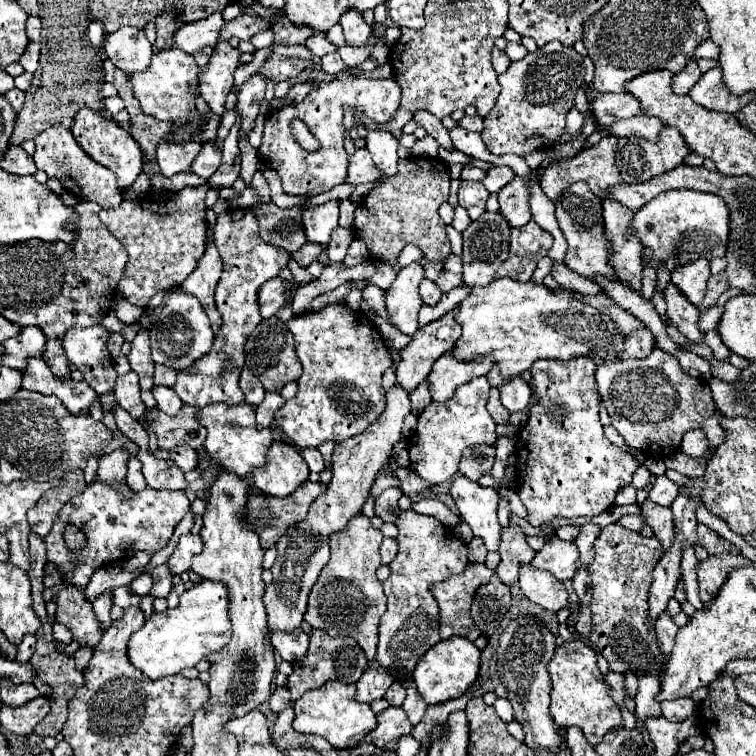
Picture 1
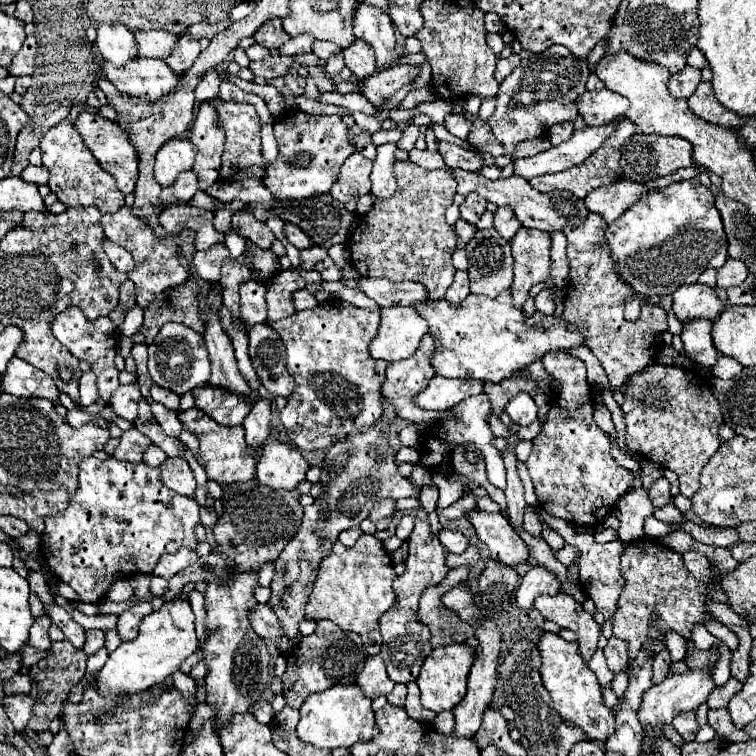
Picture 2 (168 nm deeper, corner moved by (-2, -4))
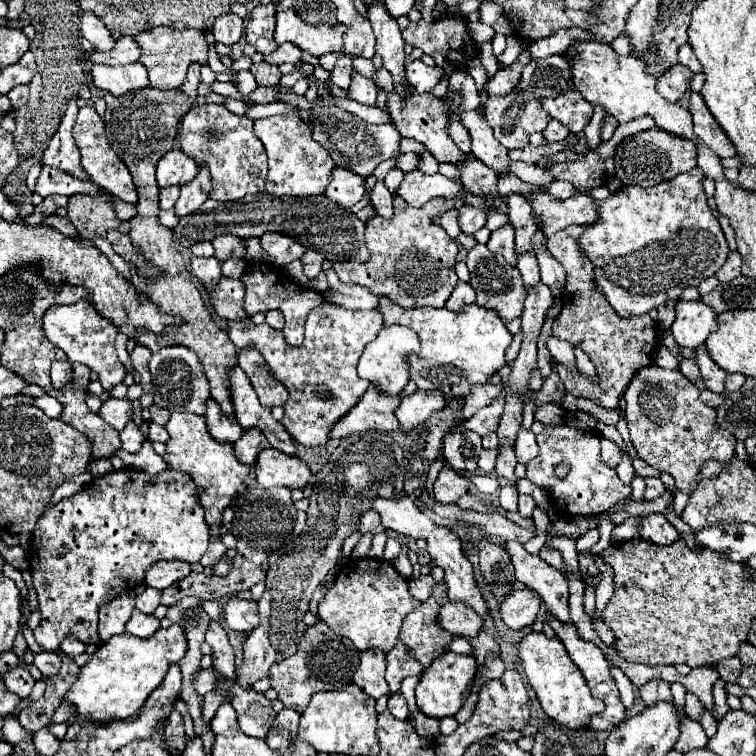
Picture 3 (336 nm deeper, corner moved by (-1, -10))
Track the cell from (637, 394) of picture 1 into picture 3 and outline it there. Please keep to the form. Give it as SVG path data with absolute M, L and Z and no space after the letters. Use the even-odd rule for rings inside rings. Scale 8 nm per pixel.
M647 366L625 390L625 414L637 456L653 468L673 476L679 492L691 494L701 480L701 466L709 460L726 465L735 452L737 440L715 420L715 410L701 402L699 388L679 370Z

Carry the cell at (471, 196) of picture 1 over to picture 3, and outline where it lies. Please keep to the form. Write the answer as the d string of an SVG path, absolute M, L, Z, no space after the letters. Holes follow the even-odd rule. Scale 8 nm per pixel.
M465 204L459 210L459 226L465 234L475 234L479 228L485 226L485 220L487 220L487 212L483 208L475 208L475 206Z

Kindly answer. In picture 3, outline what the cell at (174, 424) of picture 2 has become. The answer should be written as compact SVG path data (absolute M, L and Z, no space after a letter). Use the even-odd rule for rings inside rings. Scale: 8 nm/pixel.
M149 422L149 440L151 442L169 442L169 432L165 430L165 426L159 426L155 422Z

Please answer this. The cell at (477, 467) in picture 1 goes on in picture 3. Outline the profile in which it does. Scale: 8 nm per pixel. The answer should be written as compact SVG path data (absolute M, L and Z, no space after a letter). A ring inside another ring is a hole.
M469 430L461 434L449 434L443 440L443 456L447 464L465 476L477 472L477 460L481 452L481 436Z

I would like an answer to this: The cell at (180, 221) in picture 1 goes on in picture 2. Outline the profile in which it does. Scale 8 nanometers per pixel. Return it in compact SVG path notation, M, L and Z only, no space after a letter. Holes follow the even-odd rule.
M120 208L116 214L106 214L102 216L102 230L106 234L106 238L110 242L120 244L122 248L126 248L136 262L136 268L128 274L128 278L136 284L136 304L146 308L160 292L166 292L168 288L174 288L178 284L182 284L188 278L188 270L180 264L178 258L178 250L182 250L182 254L192 260L192 252L194 252L194 238L196 234L192 230L180 232L176 236L168 236L164 240L158 240L152 232L152 228L148 224L144 224L140 218L136 218L132 214L130 208Z

